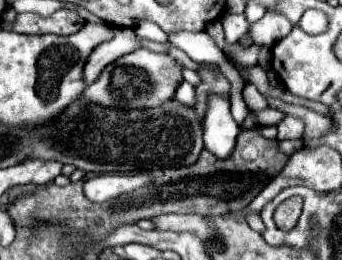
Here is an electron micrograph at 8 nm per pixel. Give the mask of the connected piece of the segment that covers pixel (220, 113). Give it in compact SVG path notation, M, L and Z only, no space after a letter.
M213 94L207 98L207 112L203 118L203 142L209 152L219 158L231 156L239 124L231 116L229 96Z

